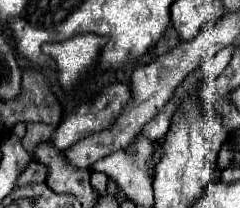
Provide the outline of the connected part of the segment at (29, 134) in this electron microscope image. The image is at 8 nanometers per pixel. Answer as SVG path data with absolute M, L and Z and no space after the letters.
M34 122L26 123L26 134L21 140L23 147L33 157L33 149L37 143L49 140L54 131L55 127L52 125Z

